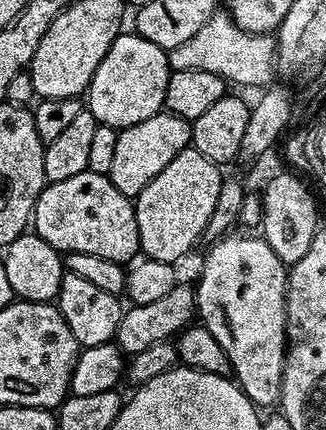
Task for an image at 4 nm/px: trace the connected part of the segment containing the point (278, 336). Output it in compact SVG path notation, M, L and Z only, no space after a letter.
M228 233L224 235L223 238L216 239L214 243L206 248L207 256L204 257L203 268L199 271L199 283L196 282L194 284L195 310L198 318L201 320L202 326L207 327L209 333L213 333L217 345L221 345L234 382L238 383L239 387L249 397L249 401L255 404L256 408L264 409L263 407L276 406L276 404L279 403L279 394L281 393L281 385L283 384L283 366L287 360L287 277L289 271L284 263L279 260L277 253L273 253L273 249L269 249L269 245L258 234L239 234L240 233Z

